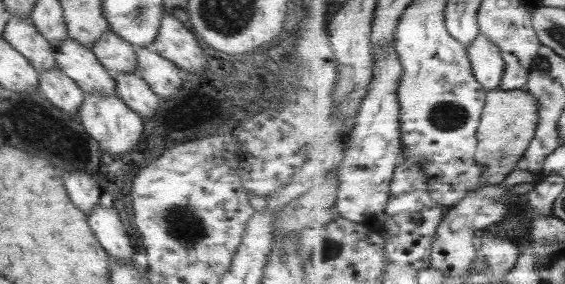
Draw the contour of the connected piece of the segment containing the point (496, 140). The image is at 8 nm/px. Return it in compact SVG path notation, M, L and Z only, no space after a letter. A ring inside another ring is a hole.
M525 88L520 90L500 90L488 92L485 109L482 112L481 125L477 131L478 150L475 155L477 163L482 166L481 182L498 184L506 180L516 162L529 150L538 132L540 121L540 105L538 99L528 93ZM500 153L506 153L502 155Z

